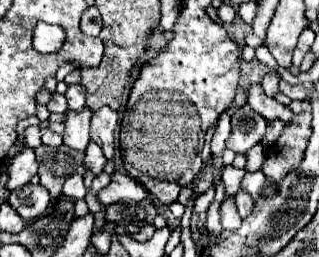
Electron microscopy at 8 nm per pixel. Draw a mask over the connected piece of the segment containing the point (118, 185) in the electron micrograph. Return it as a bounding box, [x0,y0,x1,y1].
[99,172,147,206]

